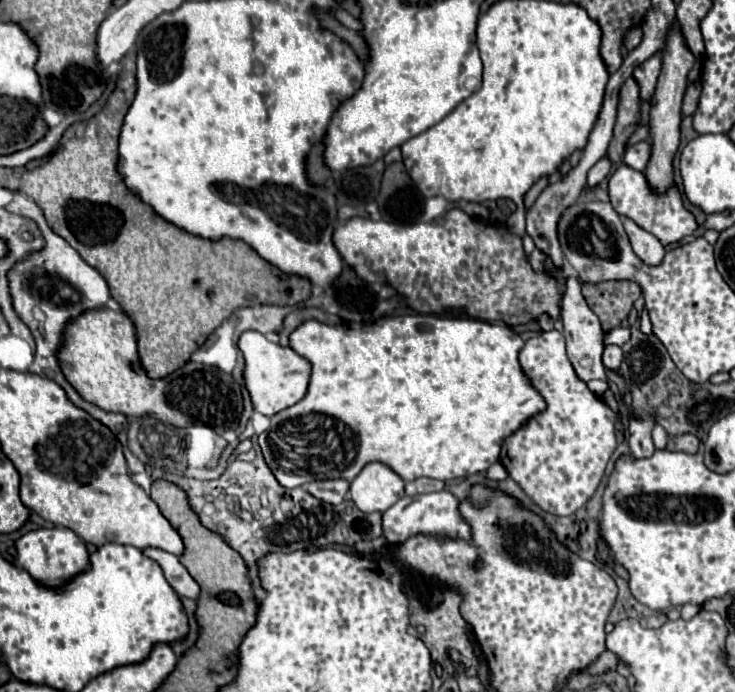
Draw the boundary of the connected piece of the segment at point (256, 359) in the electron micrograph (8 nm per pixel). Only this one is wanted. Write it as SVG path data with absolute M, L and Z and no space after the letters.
M244 332L238 338L238 348L244 356L244 384L252 398L254 410L264 416L272 416L290 404L302 400L310 380L310 362L302 360L292 348L282 348L276 342L268 342L260 332Z

